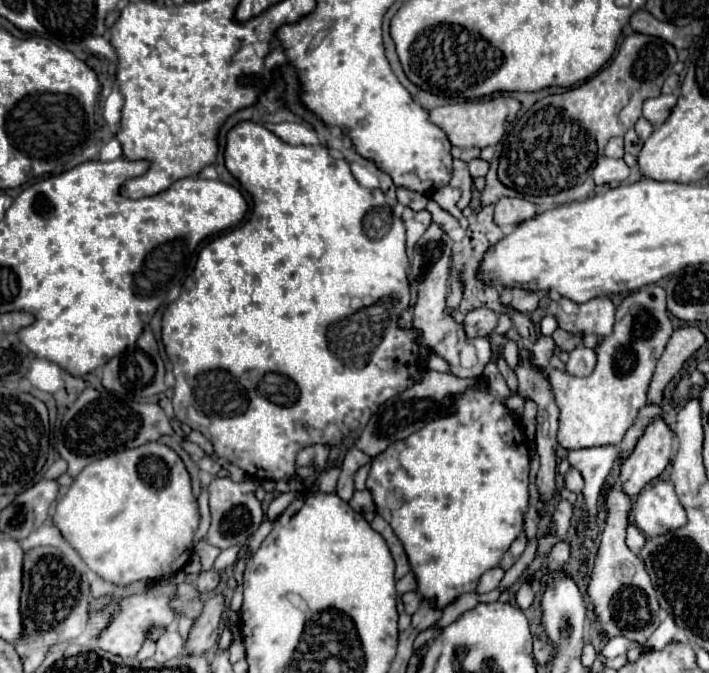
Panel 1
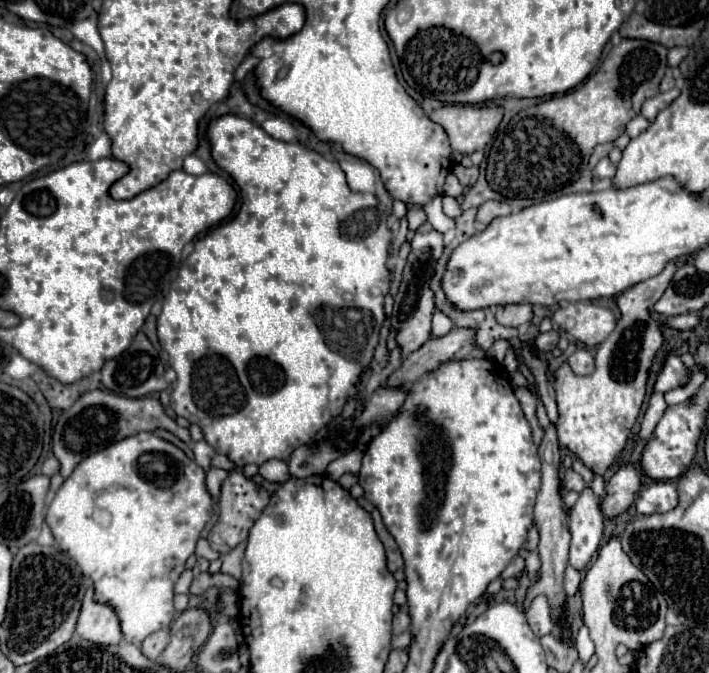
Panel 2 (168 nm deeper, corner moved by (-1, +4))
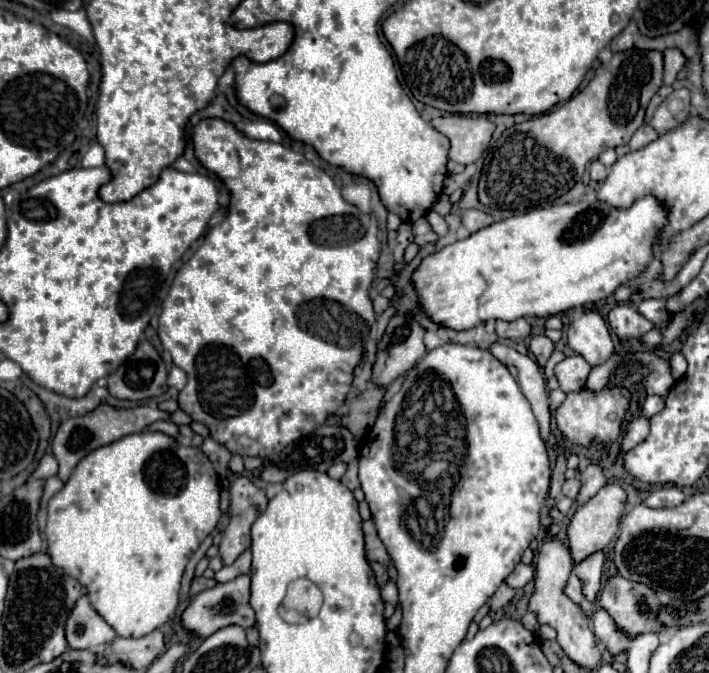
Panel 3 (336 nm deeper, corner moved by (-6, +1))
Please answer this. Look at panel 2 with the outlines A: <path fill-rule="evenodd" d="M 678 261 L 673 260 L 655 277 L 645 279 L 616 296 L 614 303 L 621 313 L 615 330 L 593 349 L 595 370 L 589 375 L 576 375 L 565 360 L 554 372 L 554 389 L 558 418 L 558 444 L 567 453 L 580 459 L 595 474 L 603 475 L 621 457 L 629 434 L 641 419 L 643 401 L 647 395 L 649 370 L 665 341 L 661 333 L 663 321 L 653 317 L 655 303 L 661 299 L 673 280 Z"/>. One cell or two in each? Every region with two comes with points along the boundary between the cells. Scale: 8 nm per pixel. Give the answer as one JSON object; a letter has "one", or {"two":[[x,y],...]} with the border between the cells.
{"A":"one"}

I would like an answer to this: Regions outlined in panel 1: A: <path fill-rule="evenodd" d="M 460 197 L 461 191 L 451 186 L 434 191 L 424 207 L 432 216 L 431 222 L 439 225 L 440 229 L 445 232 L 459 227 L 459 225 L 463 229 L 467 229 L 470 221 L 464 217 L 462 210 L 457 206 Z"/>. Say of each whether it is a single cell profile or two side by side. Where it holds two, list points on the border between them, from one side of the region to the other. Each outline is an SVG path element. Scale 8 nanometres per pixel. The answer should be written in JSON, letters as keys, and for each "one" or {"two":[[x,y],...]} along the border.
{"A":{"two":[[431,196],[446,210],[460,224]]}}

